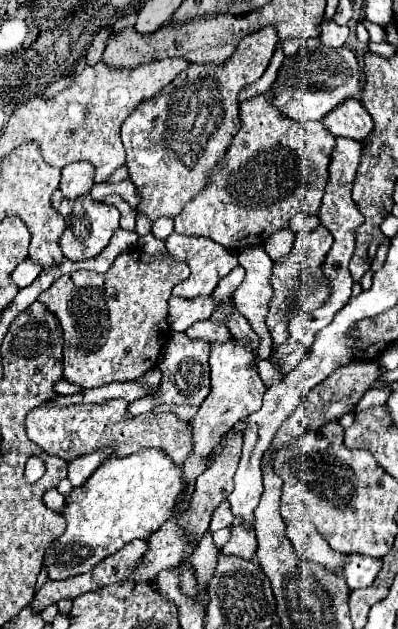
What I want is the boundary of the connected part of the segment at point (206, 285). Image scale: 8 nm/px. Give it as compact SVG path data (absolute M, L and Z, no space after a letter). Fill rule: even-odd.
M172 233L168 239L166 239L166 249L168 253L174 257L174 259L180 259L184 263L188 263L190 267L190 277L182 283L178 283L172 291L172 295L176 297L184 297L184 299L196 299L196 297L206 297L206 295L212 295L214 287L218 285L218 279L226 277L230 269L238 267L238 255L218 243L214 243L212 239L206 239L206 237L184 237L184 235L178 235L178 233Z

